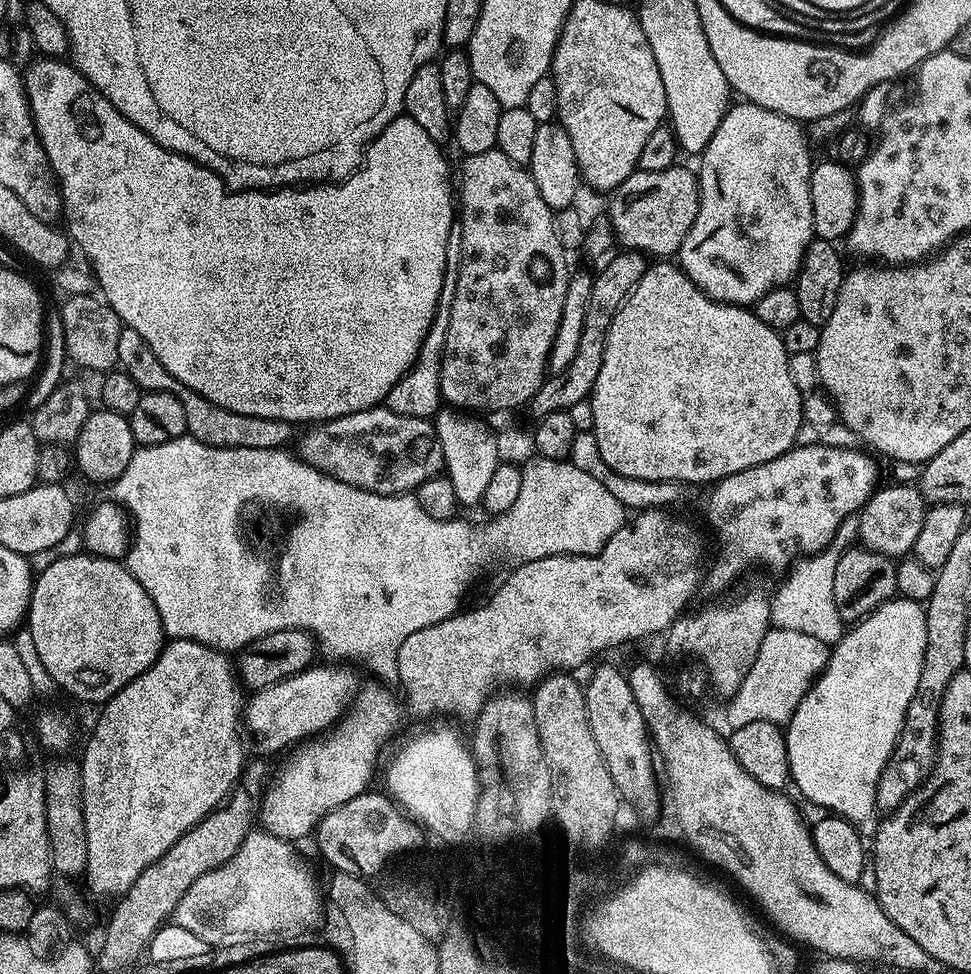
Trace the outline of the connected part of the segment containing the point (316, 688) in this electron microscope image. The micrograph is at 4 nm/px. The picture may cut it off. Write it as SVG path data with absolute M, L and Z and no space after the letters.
M328 662L325 668L306 668L282 682L253 691L244 705L243 727L252 731L257 746L264 752L291 749L331 729L355 701L356 693L362 687L362 680L356 677L352 668L355 667L344 662Z

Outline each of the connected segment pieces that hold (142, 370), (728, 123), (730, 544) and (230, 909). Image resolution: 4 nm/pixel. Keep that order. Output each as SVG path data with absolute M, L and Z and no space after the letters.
M124 326L121 327L118 334L118 365L134 382L138 382L141 390L146 392L169 392L182 402L182 410L186 410L186 426L188 427L187 435L193 436L198 442L206 446L215 448L253 448L254 450L270 450L271 448L284 448L292 440L291 420L271 420L261 416L247 416L238 414L234 410L226 410L222 406L214 406L210 398L202 398L194 390L190 390L158 358L154 355L154 350L142 342L142 334L138 330Z
M736 103L725 112L714 138L699 157L700 209L682 242L678 264L712 300L752 306L771 288L783 288L795 281L806 246L814 238L808 185L814 159L808 153L809 137L797 121L757 104Z
M801 444L789 448L770 462L715 481L707 489L702 505L704 504L705 518L712 523L712 528L720 539L720 553L717 554L712 569L711 564L707 569L702 580L703 587L708 587L712 592L720 592L735 582L739 572L744 572L755 564L783 573L801 557L820 552L827 547L843 520L859 513L878 487L876 464L871 460L873 457L863 456L858 451L855 447Z
M249 832L230 862L202 874L182 894L171 923L198 934L213 949L246 944L255 941L255 936L314 927L320 920L322 888L316 885L314 873L304 872L304 860L292 848L295 847L289 841L269 832Z

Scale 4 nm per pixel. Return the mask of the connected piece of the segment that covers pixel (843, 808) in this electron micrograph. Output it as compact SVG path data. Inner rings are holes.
M889 602L880 605L876 611L864 617L863 620L853 623L851 627L843 633L843 636L831 649L828 664L824 671L813 682L812 688L798 703L793 712L793 716L788 720L784 741L786 742L786 754L788 755L788 774L791 783L796 784L796 788L809 800L808 804L817 808L827 810L829 813L851 820L861 833L868 834L877 827L878 809L876 806L876 784L880 781L880 776L884 773L884 768L888 765L888 759L892 756L892 751L896 748L896 743L900 737L900 731L904 725L906 712L910 706L910 700L914 698L914 690L918 690L918 678L922 674L922 658L920 653L920 610L912 602Z

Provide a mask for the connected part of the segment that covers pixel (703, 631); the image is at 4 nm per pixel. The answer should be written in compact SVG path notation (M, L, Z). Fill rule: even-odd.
M752 588L742 593L737 600L720 600L717 604L708 604L697 612L691 612L681 615L668 629L666 639L669 646L688 656L700 656L711 691L713 688L724 698L736 696L772 623L769 593L764 593L760 588Z

